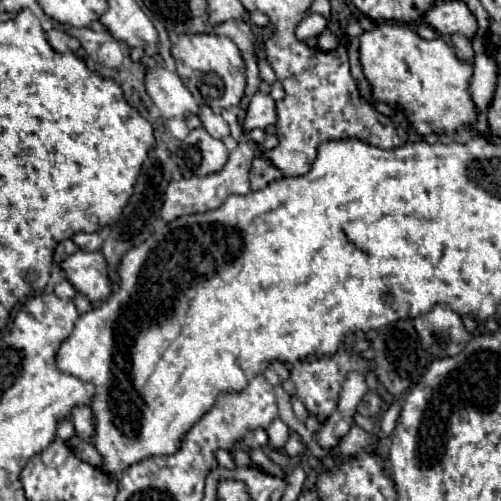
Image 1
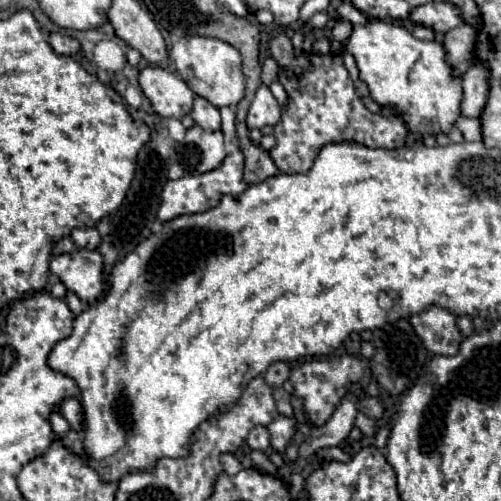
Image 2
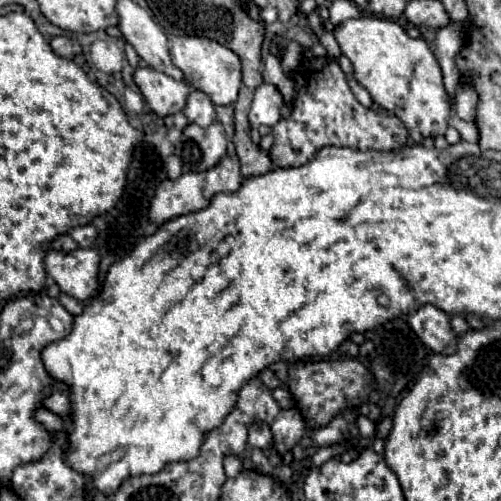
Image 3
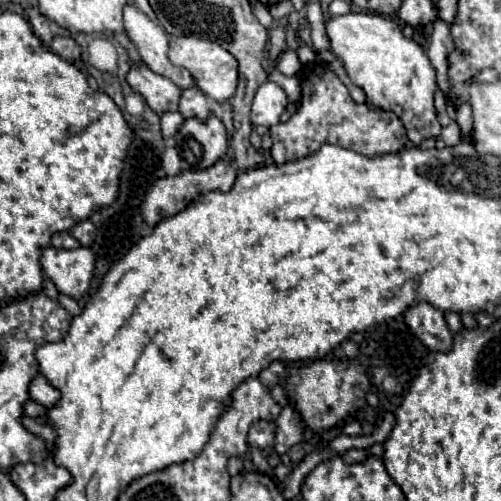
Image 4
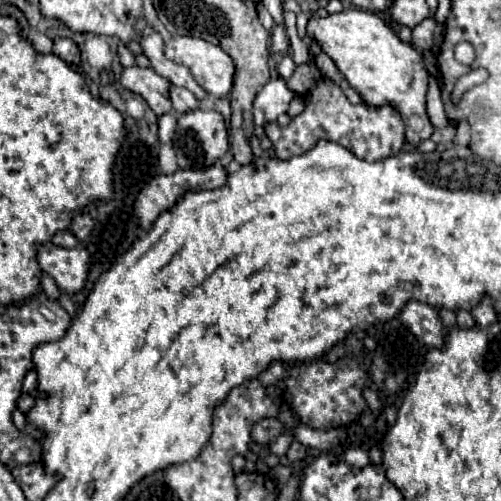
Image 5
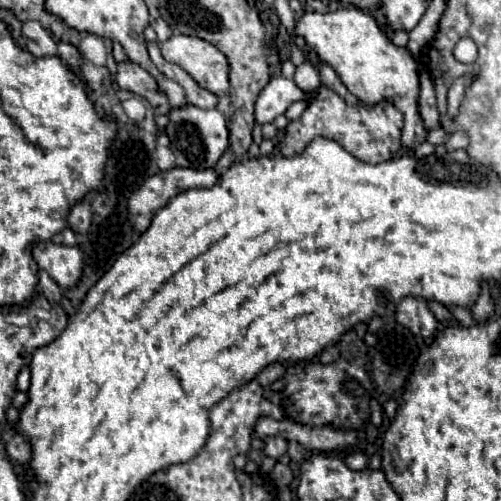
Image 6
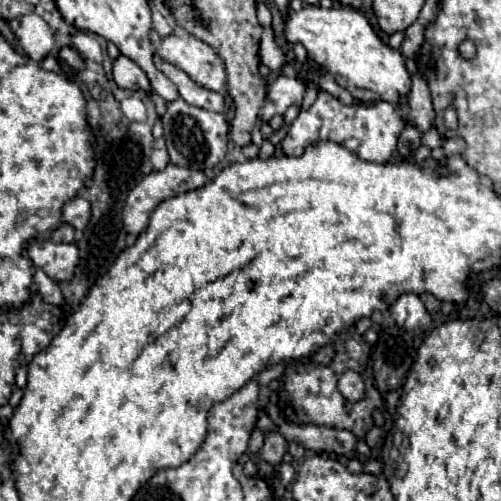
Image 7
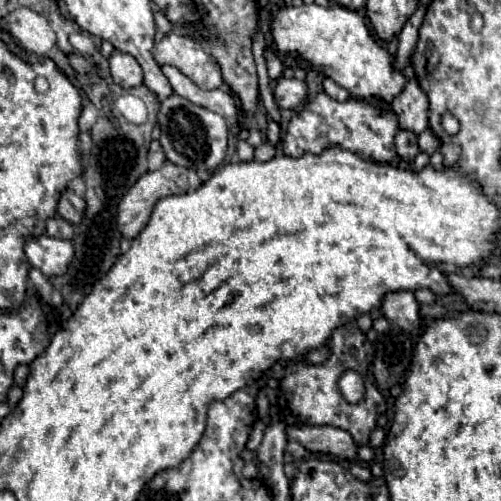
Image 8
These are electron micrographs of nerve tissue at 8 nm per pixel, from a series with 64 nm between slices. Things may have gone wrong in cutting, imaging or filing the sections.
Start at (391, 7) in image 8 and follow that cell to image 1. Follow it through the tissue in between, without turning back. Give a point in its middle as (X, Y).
(451, 18)

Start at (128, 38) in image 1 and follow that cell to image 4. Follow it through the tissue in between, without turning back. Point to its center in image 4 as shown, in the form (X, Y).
(152, 44)

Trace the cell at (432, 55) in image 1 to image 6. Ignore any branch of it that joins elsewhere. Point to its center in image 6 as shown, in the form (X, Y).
(376, 72)

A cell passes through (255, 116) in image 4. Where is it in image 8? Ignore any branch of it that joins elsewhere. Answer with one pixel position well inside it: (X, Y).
(290, 94)

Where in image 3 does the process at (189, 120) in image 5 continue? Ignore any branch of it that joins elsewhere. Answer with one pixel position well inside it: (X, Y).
(202, 149)

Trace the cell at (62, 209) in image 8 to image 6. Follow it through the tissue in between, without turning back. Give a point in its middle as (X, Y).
(80, 216)

